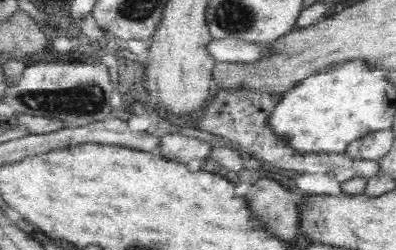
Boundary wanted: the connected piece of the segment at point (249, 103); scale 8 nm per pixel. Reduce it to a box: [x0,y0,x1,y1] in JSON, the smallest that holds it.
[188,87,378,182]

